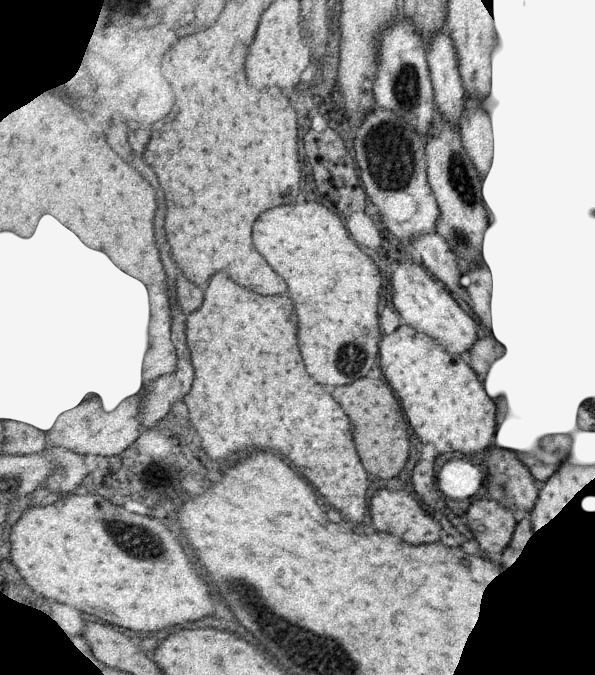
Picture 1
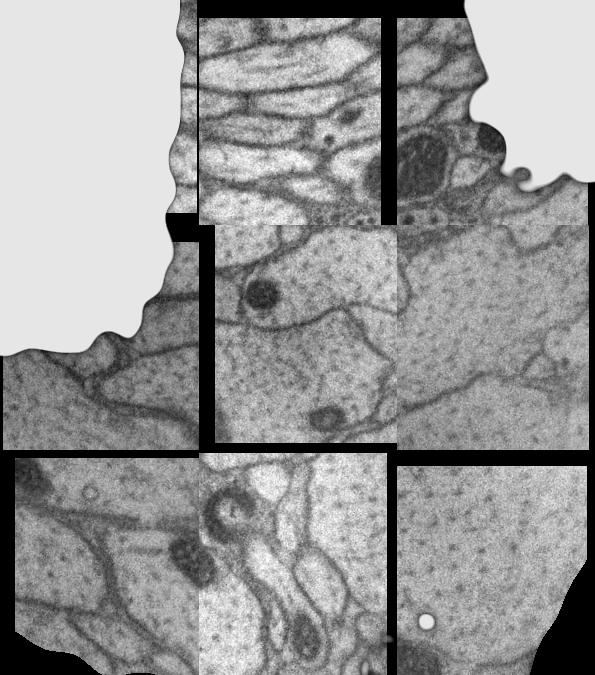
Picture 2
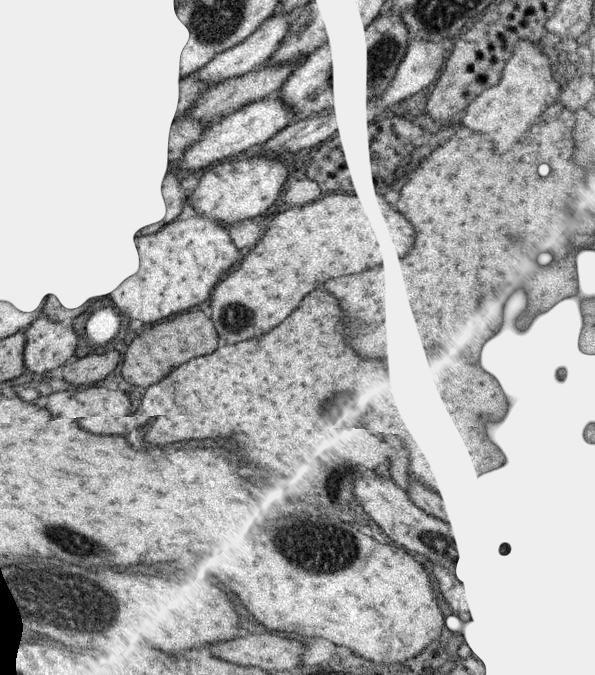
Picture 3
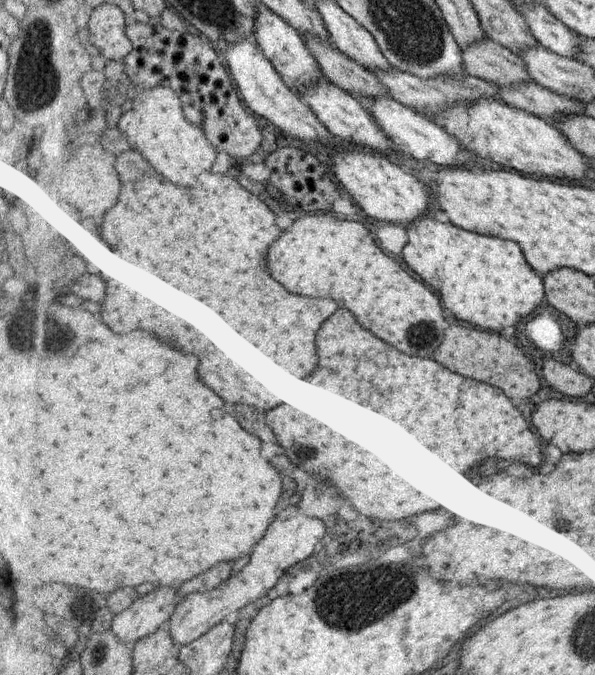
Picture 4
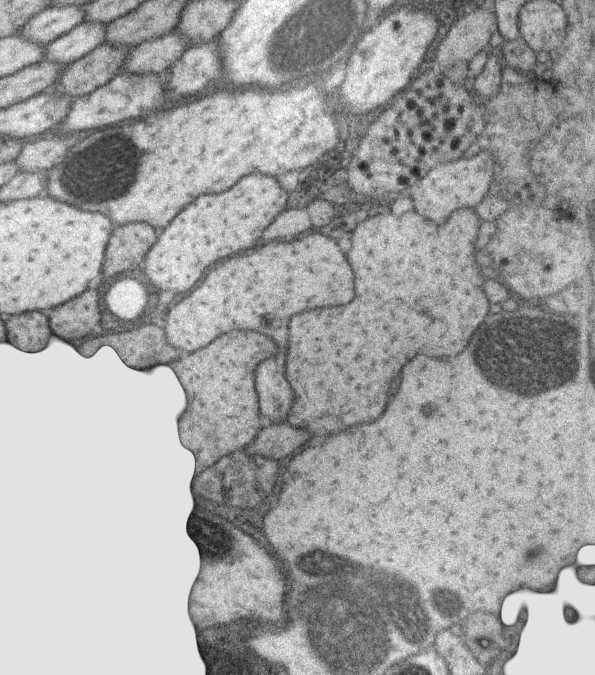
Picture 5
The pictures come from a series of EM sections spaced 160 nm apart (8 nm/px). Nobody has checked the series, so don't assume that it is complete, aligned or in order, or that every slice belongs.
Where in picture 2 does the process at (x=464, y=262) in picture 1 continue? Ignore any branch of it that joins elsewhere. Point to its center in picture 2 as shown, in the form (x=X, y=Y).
(x=359, y=119)

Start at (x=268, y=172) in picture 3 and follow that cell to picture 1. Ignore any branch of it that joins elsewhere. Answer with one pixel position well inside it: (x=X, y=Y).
(x=425, y=304)

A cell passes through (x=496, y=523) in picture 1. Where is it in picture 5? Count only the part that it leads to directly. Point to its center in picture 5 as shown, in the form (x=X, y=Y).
(x=79, y=317)

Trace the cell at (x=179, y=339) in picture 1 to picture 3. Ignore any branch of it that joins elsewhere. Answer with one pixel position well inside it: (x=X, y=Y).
(x=423, y=498)

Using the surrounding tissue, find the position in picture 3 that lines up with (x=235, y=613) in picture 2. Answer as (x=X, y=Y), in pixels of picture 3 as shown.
(x=405, y=580)

